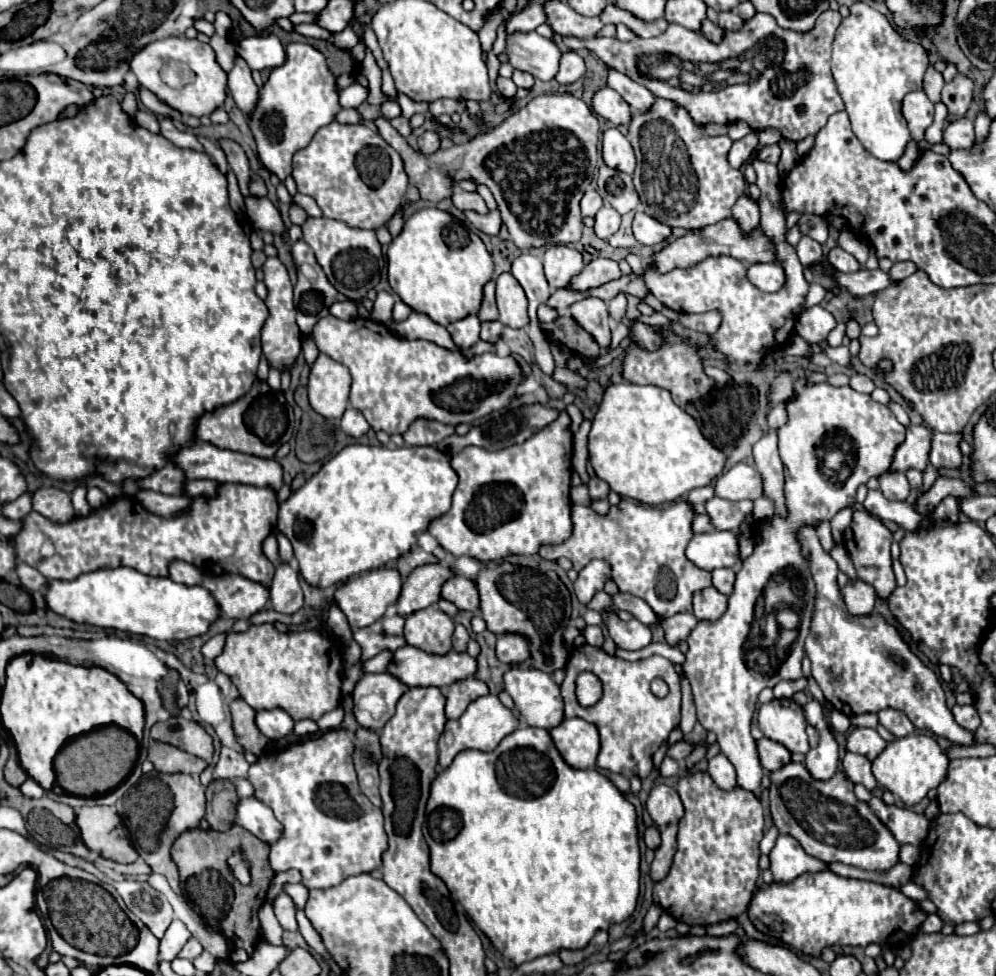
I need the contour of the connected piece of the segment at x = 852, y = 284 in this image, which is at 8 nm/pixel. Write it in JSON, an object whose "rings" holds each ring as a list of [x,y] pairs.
{"rings":[[[815,262],[813,266],[809,266],[829,278],[833,278],[841,288],[845,288],[849,294],[857,296],[857,298],[863,298],[863,296],[869,296],[869,294],[875,294],[879,290],[885,290],[887,286],[891,286],[889,282],[889,276],[885,272],[881,272],[879,268],[869,272],[865,268],[861,268],[859,272],[853,272],[853,274],[843,274],[839,270],[835,270],[829,262]]]}

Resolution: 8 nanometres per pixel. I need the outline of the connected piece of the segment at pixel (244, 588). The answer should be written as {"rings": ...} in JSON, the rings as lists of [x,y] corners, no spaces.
{"rings":[[[205,574],[201,582],[207,590],[213,590],[223,616],[229,618],[249,618],[269,604],[269,588],[261,582],[253,582],[239,574],[211,576]]]}

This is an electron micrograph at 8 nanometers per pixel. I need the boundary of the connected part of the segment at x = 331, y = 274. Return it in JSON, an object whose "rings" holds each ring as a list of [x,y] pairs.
{"rings":[[[307,218],[303,228],[303,242],[311,246],[319,266],[323,268],[327,280],[337,292],[345,294],[349,300],[367,298],[367,292],[375,288],[381,280],[381,270],[385,268],[381,244],[373,230],[349,228],[345,222],[331,218]]]}

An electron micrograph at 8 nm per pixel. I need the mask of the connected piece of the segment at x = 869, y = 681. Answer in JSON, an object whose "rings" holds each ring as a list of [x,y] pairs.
{"rings":[[[811,524],[799,528],[797,542],[801,546],[801,554],[809,562],[809,570],[817,586],[805,654],[811,660],[811,674],[823,690],[827,702],[847,716],[879,712],[885,708],[903,710],[919,730],[929,730],[957,746],[977,744],[975,734],[955,722],[951,710],[947,708],[945,692],[937,674],[911,652],[899,630],[881,614],[853,616],[847,610],[837,584],[837,562],[823,550]]]}

